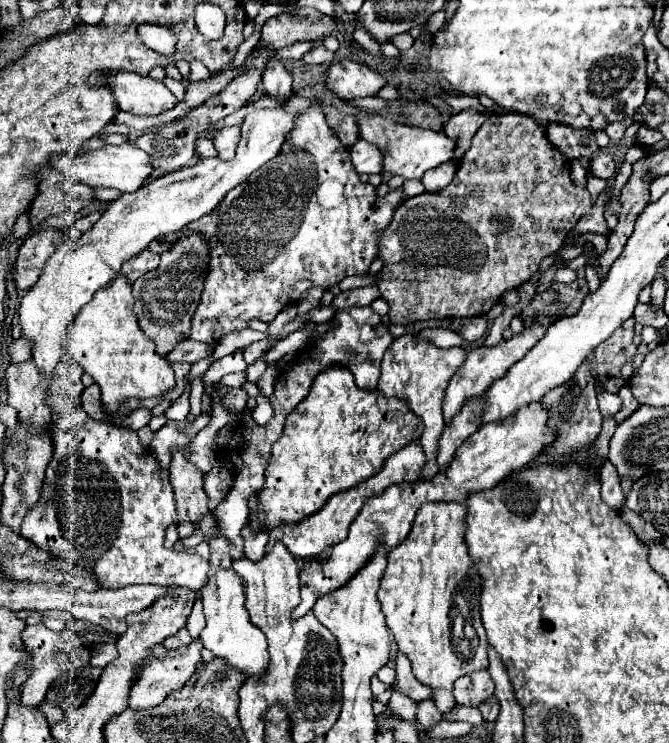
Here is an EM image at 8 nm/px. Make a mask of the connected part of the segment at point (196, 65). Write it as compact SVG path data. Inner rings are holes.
M190 62L190 82L196 80L206 80L212 72L202 64L202 62Z

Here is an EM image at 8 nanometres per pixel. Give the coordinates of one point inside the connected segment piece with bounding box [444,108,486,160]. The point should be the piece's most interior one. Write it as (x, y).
(463, 126)

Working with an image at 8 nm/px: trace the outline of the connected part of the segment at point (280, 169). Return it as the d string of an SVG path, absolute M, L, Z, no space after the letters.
M310 106L296 118L296 126L286 136L276 158L258 168L244 184L232 188L232 192L228 192L228 196L208 216L202 216L180 232L154 240L148 248L154 254L162 254L170 250L186 230L200 232L208 240L208 276L192 318L190 338L216 344L224 334L248 328L248 322L254 318L270 324L280 310L298 304L300 296L314 286L332 288L346 276L364 276L374 258L378 258L382 232L390 226L396 208L406 200L400 188L390 190L382 200L376 198L376 188L360 182L352 168L350 154L340 144L336 132L326 124L322 110Z

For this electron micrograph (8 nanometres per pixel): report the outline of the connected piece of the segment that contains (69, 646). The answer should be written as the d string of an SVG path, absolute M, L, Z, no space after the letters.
M34 624L34 626L26 626L22 632L22 642L28 646L28 650L32 652L32 668L30 668L30 678L24 684L24 694L22 700L28 706L38 706L44 696L48 686L52 684L52 680L56 676L62 676L64 672L70 672L74 668L84 668L90 662L92 656L92 648L86 646L78 634L74 634L72 630L62 630L62 632L52 632L48 630L44 624Z

